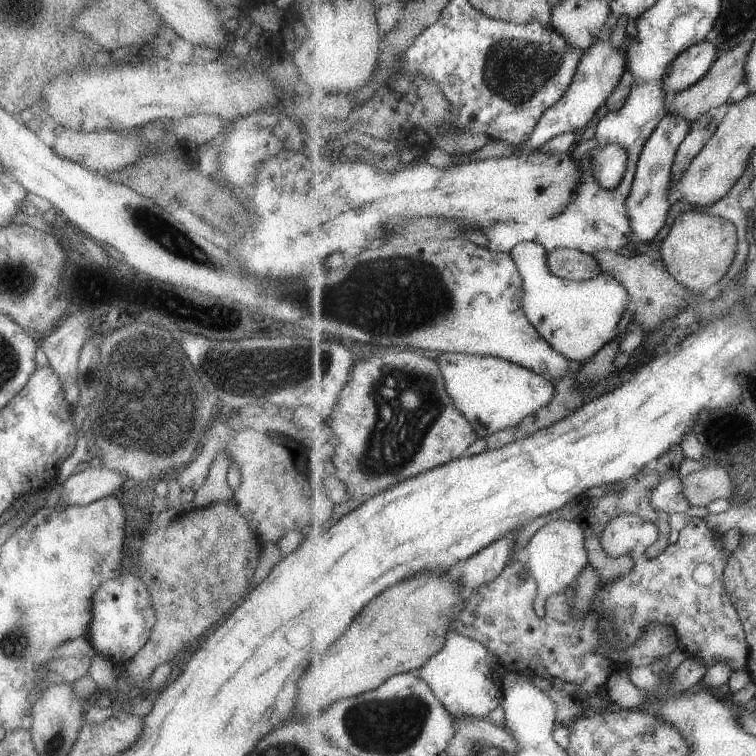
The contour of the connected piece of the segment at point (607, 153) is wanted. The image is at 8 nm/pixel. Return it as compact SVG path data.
M620 143L596 149L591 158L591 181L607 189L617 187L629 169L629 152Z

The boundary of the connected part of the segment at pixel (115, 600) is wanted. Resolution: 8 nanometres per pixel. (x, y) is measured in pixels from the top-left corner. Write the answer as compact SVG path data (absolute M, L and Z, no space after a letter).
M121 574L103 582L93 596L93 621L89 626L90 640L98 654L112 660L114 665L124 664L148 642L157 623L157 614L150 591L139 574Z

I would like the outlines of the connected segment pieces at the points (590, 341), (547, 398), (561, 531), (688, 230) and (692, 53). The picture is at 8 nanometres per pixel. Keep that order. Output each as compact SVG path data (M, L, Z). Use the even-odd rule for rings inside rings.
M537 242L519 244L511 253L523 274L524 310L532 324L558 352L581 365L618 338L618 326L626 310L633 311L632 295L623 282L606 272L587 281L571 281L556 276L550 266L551 252Z
M426 352L426 354L434 355L441 364L450 394L455 398L460 410L464 411L464 414L468 416L483 437L492 436L492 434L511 426L518 427L523 419L531 414L538 413L541 408L549 405L555 397L554 381L521 364L498 357L469 355L468 353Z
M557 519L544 525L530 540L528 546L530 574L539 580L540 598L567 593L576 589L578 578L591 562L587 549L587 532L578 520Z
M698 208L682 212L669 235L660 244L661 254L670 272L686 288L704 295L732 268L739 253L739 227L724 217Z
M712 39L695 44L683 52L667 72L667 92L678 94L696 86L710 72L719 54L719 47Z

